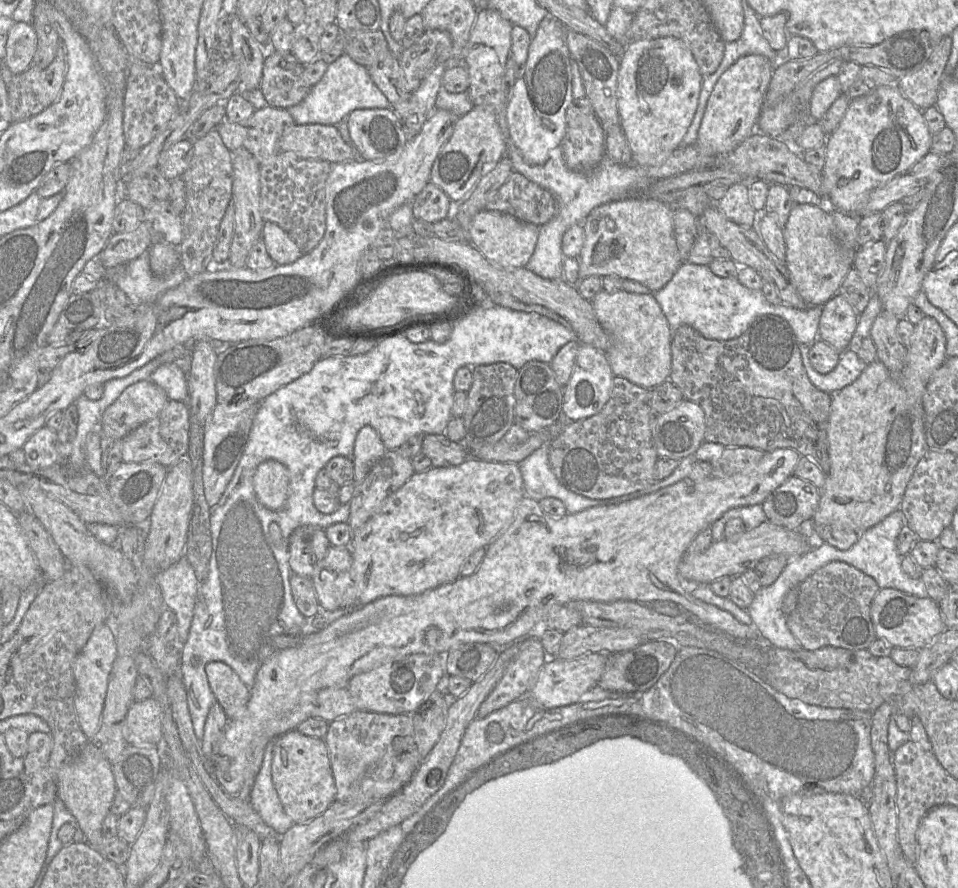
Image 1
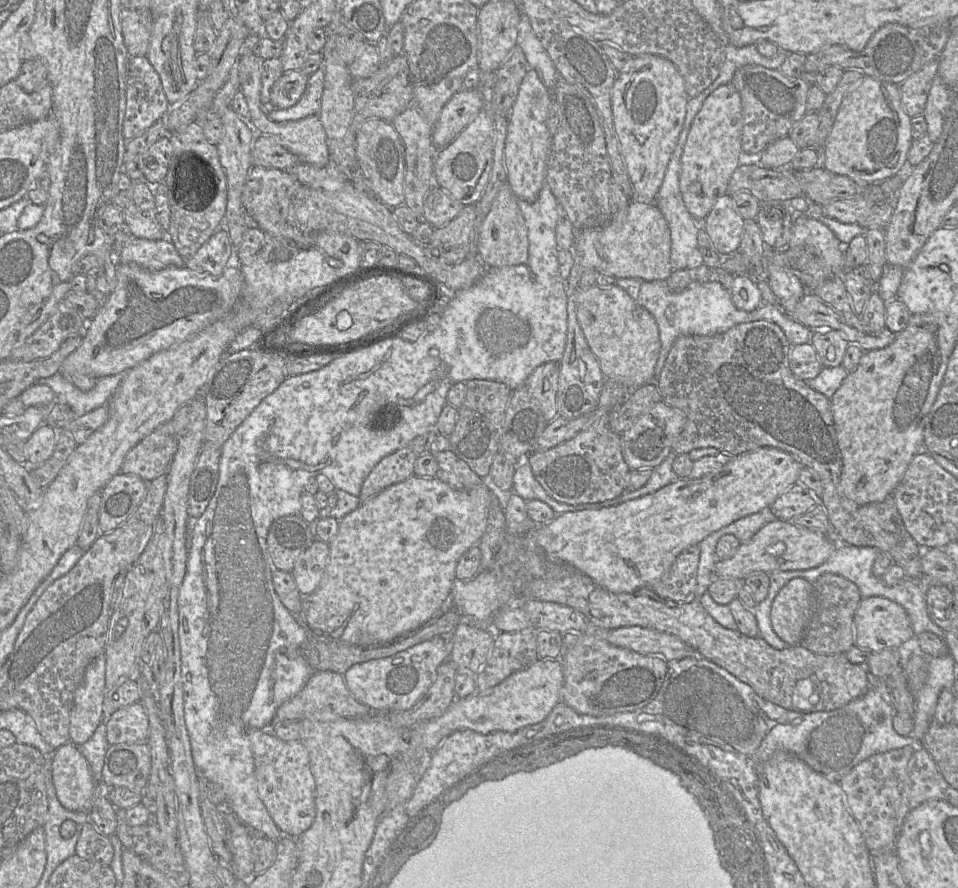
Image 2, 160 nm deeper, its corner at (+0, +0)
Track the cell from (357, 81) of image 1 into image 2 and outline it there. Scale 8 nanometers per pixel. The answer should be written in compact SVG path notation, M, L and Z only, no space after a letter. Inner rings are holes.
M318 69L308 77L306 88L299 101L285 109L273 108L266 115L269 120L281 123L318 115L324 86L324 70Z

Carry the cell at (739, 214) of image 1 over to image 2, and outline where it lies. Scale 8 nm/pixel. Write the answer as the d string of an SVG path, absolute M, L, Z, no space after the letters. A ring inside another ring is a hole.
M730 193L717 199L701 227L708 234L713 247L722 256L738 251L744 228L744 221L736 211Z

